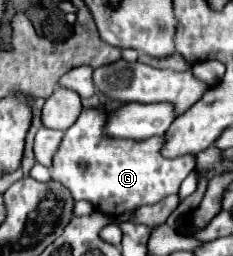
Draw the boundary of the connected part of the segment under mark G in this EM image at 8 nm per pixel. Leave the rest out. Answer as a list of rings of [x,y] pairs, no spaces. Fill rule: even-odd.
[[[104,108],[82,110],[78,120],[66,130],[60,148],[56,150],[52,160],[52,180],[64,184],[64,188],[72,192],[74,200],[86,200],[106,216],[118,218],[140,206],[156,204],[166,196],[176,194],[180,182],[194,168],[194,156],[182,156],[176,160],[162,158],[160,136],[146,140],[106,138],[102,126]]]

